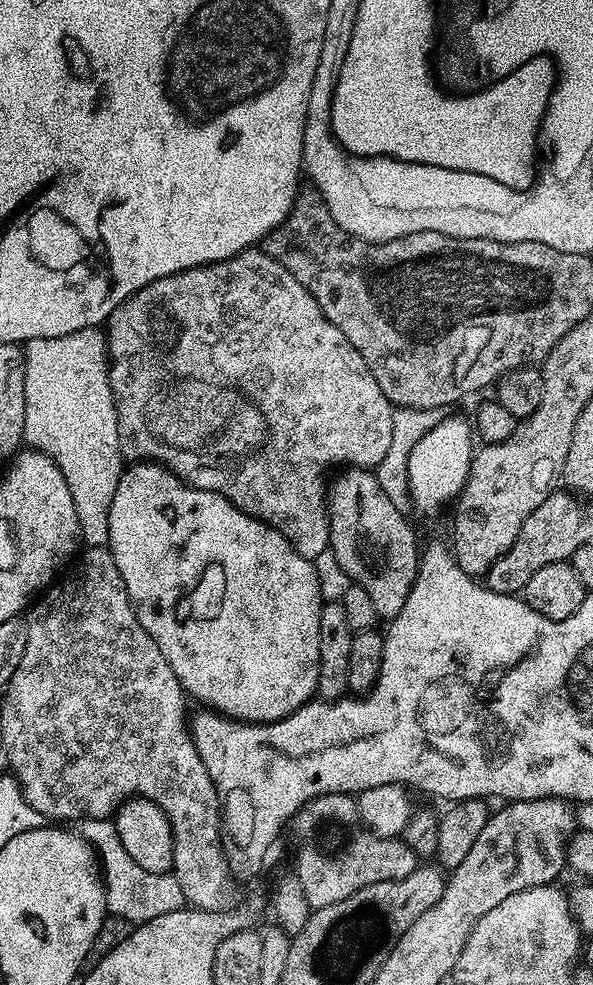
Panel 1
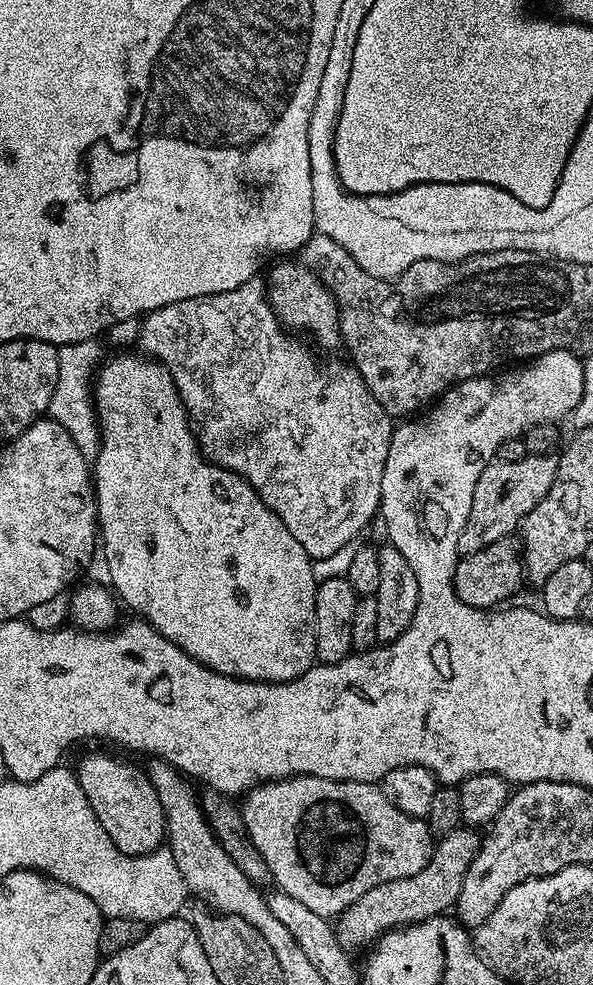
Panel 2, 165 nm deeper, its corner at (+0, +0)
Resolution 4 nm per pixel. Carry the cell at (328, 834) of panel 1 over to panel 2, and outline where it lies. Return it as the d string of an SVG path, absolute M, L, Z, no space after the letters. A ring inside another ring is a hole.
M289 776L286 780L256 785L243 797L239 809L250 842L254 842L270 870L272 884L325 918L339 917L366 890L374 890L382 882L410 878L410 874L418 874L432 860L434 837L427 819L398 810L383 787L375 783Z

